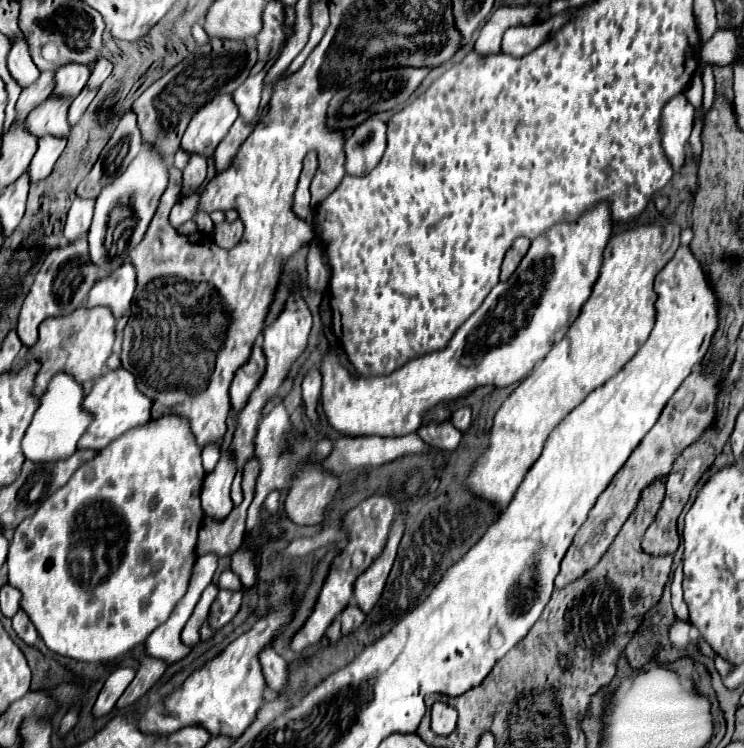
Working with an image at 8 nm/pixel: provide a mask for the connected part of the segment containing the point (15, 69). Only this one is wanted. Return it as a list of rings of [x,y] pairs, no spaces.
[[[18,35],[18,39],[12,43],[8,55],[8,71],[22,89],[32,85],[40,77],[38,67],[32,63],[32,57],[28,55],[28,45],[24,43],[22,35]]]

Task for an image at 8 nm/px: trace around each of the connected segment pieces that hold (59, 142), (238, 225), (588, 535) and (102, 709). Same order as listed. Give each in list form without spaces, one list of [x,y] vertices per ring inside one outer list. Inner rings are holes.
[[[52,135],[38,139],[38,151],[34,153],[34,159],[30,163],[30,181],[32,183],[38,183],[52,173],[64,147],[66,147],[66,139],[58,139]]]
[[[236,219],[232,223],[222,223],[222,225],[214,227],[212,239],[224,249],[232,249],[242,239],[242,231],[244,231],[244,223],[240,219]]]
[[[694,371],[692,375],[688,375],[688,379],[684,379],[680,391],[676,391],[676,395],[672,395],[672,399],[668,401],[668,407],[664,407],[664,415],[660,415],[652,431],[645,435],[644,443],[640,443],[640,447],[632,451],[632,459],[624,463],[624,471],[620,471],[616,479],[612,479],[608,491],[604,491],[592,515],[588,515],[588,519],[576,533],[576,539],[572,541],[568,555],[564,555],[564,563],[560,565],[560,573],[556,577],[558,589],[568,585],[572,579],[580,577],[584,571],[592,569],[600,561],[600,555],[604,555],[604,551],[608,549],[608,545],[612,543],[612,539],[616,537],[616,533],[636,507],[636,499],[640,497],[642,487],[646,487],[650,479],[656,479],[658,475],[668,475],[674,459],[690,443],[694,443],[704,433],[704,429],[714,421],[718,393],[716,385],[718,381],[712,375],[704,375],[704,371]]]
[[[123,666],[118,667],[118,669],[106,679],[106,683],[104,683],[104,687],[102,687],[102,691],[100,691],[96,703],[94,703],[92,719],[100,719],[100,717],[108,715],[108,713],[114,709],[114,705],[116,705],[116,701],[120,699],[122,691],[132,683],[135,675],[135,668]]]

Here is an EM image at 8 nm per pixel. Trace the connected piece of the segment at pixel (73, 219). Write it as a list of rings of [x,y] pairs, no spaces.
[[[76,197],[76,201],[72,203],[72,207],[68,211],[68,219],[66,219],[66,227],[64,227],[66,241],[78,239],[88,233],[90,221],[94,215],[94,203],[96,203],[96,199]]]

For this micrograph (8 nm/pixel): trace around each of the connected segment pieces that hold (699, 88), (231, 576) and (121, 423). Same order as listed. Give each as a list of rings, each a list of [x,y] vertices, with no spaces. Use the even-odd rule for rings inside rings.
[[[694,75],[690,84],[684,91],[684,95],[688,97],[688,101],[698,109],[702,105],[703,100],[703,83],[699,75]]]
[[[224,571],[224,573],[220,575],[218,587],[220,587],[220,589],[232,589],[232,591],[238,591],[238,589],[242,589],[242,583],[240,583],[240,579],[238,579],[236,573]]]
[[[124,367],[108,371],[104,377],[100,377],[96,381],[96,385],[92,387],[92,391],[86,395],[84,399],[84,407],[88,407],[88,411],[92,411],[94,421],[92,427],[88,427],[88,431],[84,433],[84,439],[80,439],[80,449],[104,449],[110,441],[118,439],[122,433],[126,433],[132,427],[138,427],[142,423],[146,423],[148,419],[152,419],[150,411],[152,411],[152,401],[138,391],[136,387],[136,377],[126,371]]]

